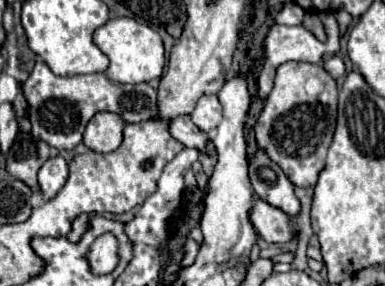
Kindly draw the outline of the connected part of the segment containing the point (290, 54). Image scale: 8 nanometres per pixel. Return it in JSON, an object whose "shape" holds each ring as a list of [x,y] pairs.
{"shape":[[[273,25],[265,37],[265,59],[263,59],[263,67],[261,67],[261,73],[259,73],[259,79],[257,79],[257,87],[259,87],[259,95],[261,97],[267,97],[273,89],[273,79],[275,79],[275,71],[281,63],[287,63],[287,61],[307,61],[307,63],[315,63],[315,65],[321,65],[323,63],[323,57],[325,53],[335,53],[339,49],[339,33],[331,33],[331,27],[329,27],[329,33],[327,33],[327,41],[321,43],[315,39],[313,33],[309,33],[305,27],[287,27],[287,25]]]}

